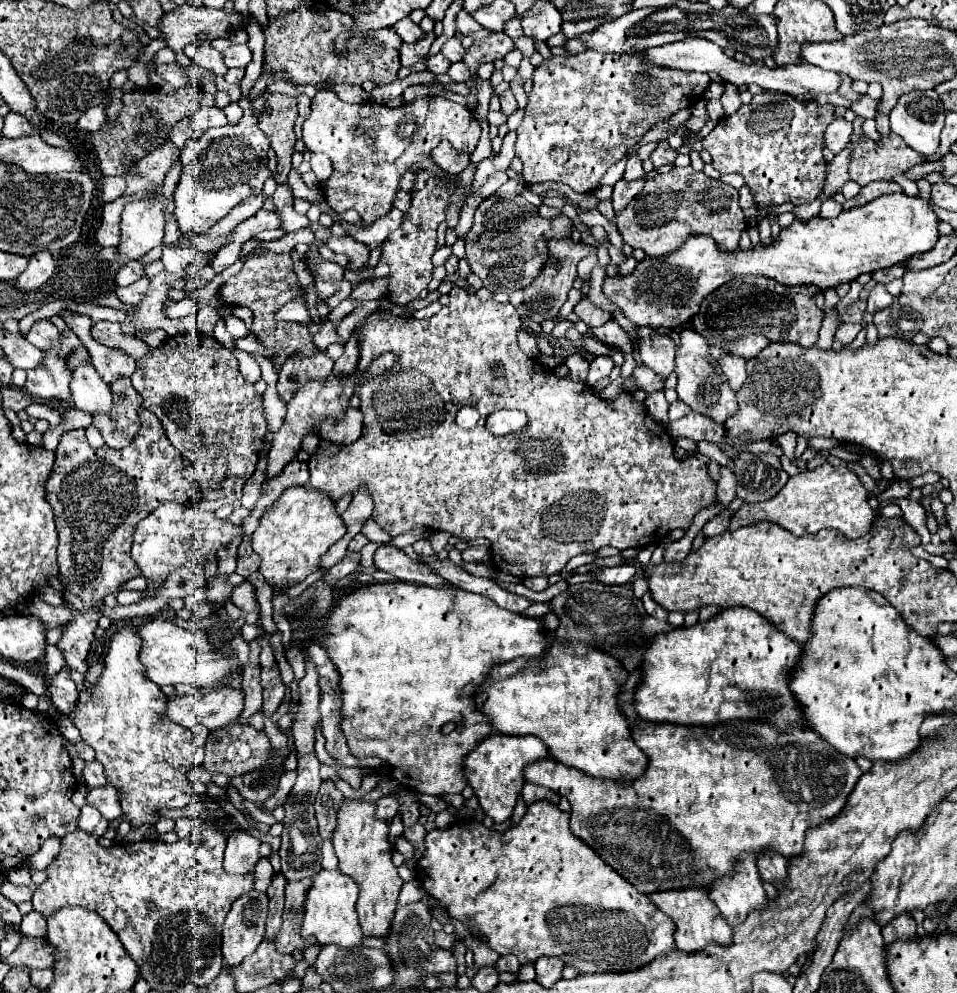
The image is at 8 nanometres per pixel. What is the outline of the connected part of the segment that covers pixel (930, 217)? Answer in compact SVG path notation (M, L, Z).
M892 193L864 207L842 211L836 219L794 219L768 247L760 243L748 251L718 253L710 237L690 237L670 257L644 259L628 277L606 277L602 291L634 325L674 329L686 325L698 313L702 299L734 275L764 275L782 285L816 285L818 289L828 289L840 283L852 283L860 273L872 273L902 263L916 253L926 253L926 249L936 245L936 239L938 219L930 203L906 193Z

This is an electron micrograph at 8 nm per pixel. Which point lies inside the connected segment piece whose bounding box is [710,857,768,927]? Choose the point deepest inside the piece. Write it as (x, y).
(742, 892)

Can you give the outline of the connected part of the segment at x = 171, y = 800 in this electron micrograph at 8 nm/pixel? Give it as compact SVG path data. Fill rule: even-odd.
M128 623L124 629L114 633L108 647L108 655L104 659L106 669L92 691L92 699L88 703L78 705L76 721L74 721L74 725L80 729L82 739L96 751L96 759L104 765L108 783L122 791L124 797L120 799L120 803L132 827L144 823L156 823L158 817L154 817L154 811L160 811L164 807L168 809L186 807L194 795L186 773L192 765L200 763L200 759L198 761L194 759L192 731L164 717L168 697L162 693L158 685L154 685L154 681L148 679L146 667L140 661L140 647L142 647L142 637L138 635L136 623Z

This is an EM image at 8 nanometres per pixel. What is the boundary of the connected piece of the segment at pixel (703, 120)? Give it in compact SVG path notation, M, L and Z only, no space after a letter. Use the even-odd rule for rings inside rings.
M703 97L691 106L692 116L683 124L693 132L699 132L710 120L707 113L708 101Z

